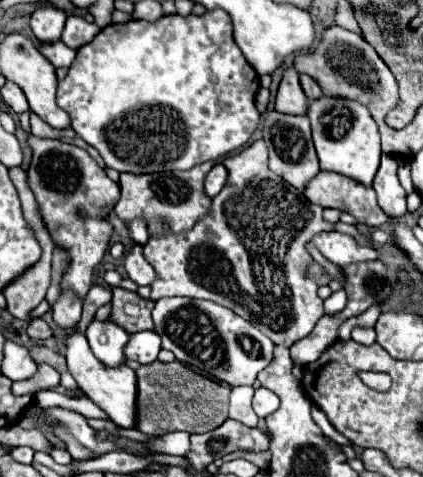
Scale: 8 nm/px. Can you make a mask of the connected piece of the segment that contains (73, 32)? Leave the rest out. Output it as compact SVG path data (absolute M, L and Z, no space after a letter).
M68 16L64 32L62 32L62 42L78 50L80 46L88 44L98 32L100 28L94 22L86 22L82 16Z

